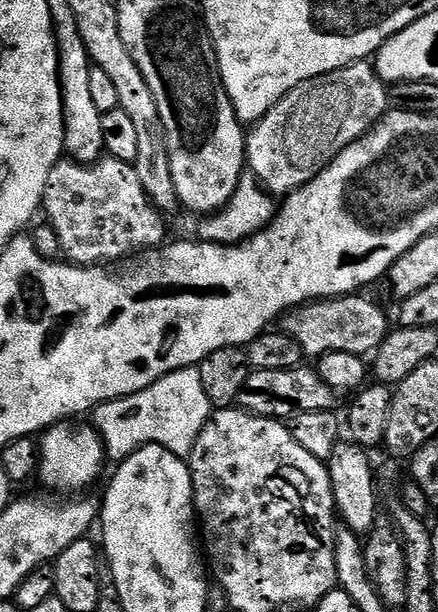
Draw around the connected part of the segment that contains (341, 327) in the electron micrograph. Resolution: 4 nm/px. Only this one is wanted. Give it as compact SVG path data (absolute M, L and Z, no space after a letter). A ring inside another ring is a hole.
M353 293L342 295L335 299L322 299L313 301L299 309L293 309L283 316L282 327L285 332L296 327L300 331L300 316L304 315L304 346L303 354L327 356L333 351L345 351L351 355L361 357L375 352L376 348L384 342L385 335L389 334L388 319L380 312L376 303L363 299L363 294Z

